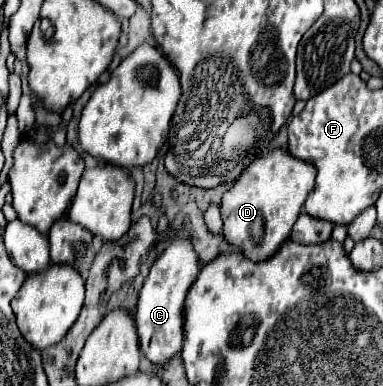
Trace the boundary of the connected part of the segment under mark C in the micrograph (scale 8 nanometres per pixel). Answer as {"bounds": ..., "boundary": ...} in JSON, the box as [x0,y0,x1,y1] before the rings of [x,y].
{"bounds":[136,238,200,364],"boundary":[[[176,238],[164,252],[154,260],[150,274],[144,280],[140,298],[136,304],[136,330],[140,338],[140,348],[146,358],[154,364],[166,364],[170,358],[180,354],[182,348],[182,324],[184,324],[184,300],[200,272],[198,254],[188,238]]]}

